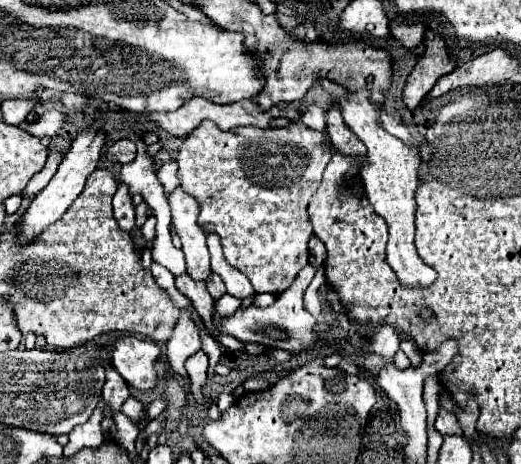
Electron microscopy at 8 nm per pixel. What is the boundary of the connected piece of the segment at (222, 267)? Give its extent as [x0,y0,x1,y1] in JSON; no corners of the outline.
[208,233,254,299]

